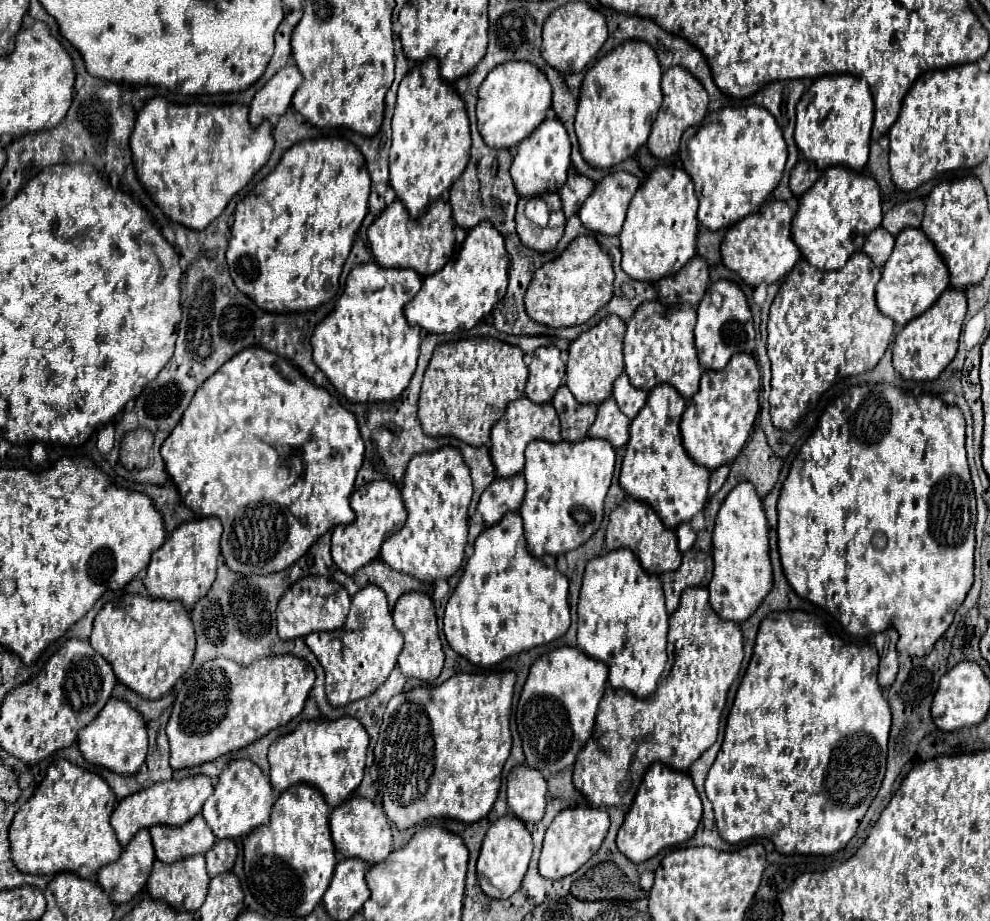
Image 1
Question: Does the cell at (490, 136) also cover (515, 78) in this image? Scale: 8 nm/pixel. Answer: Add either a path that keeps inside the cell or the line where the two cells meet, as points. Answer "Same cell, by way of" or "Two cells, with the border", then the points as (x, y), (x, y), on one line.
Same cell, by way of (501, 105)

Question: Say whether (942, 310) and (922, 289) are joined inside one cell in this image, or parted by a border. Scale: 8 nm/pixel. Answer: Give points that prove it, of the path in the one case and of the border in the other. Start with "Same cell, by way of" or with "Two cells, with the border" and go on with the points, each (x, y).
Two cells, with the border (900, 328), (907, 325), (911, 319), (925, 313), (950, 288)

